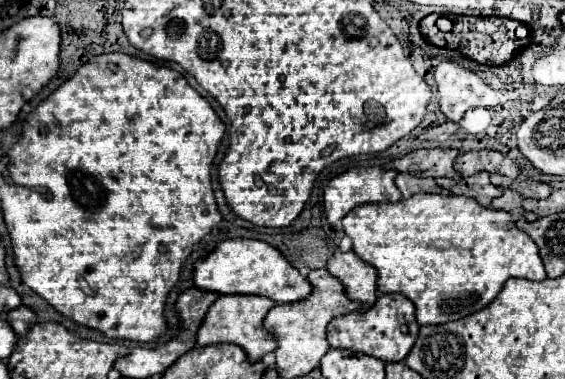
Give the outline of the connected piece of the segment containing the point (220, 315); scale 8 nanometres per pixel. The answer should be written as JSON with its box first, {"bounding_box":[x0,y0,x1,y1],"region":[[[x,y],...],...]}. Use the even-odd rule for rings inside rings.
{"bounding_box":[196,294,276,362],"region":[[[220,294],[218,300],[210,306],[196,342],[198,346],[210,346],[210,344],[222,344],[222,342],[232,342],[236,346],[240,346],[246,354],[250,362],[258,362],[262,356],[266,356],[268,352],[276,350],[276,342],[272,338],[272,334],[268,334],[262,326],[266,314],[270,308],[274,308],[276,302],[264,296],[242,296],[242,294]]]}

